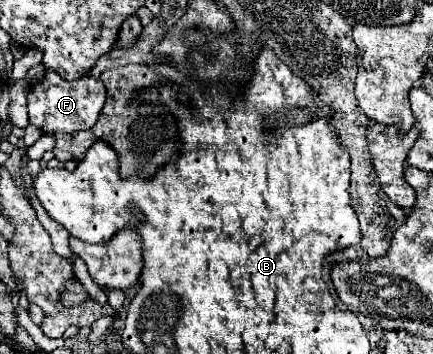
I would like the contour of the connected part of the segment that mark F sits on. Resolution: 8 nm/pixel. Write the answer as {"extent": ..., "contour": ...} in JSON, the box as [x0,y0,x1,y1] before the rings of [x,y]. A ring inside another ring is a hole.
{"extent":[29,70,105,134],"contour":[[[45,70],[45,76],[31,84],[29,88],[29,122],[37,128],[41,128],[45,134],[57,134],[57,132],[79,132],[79,130],[89,130],[105,104],[105,86],[99,78],[85,76],[77,82],[65,82],[59,78],[55,70]]]}

